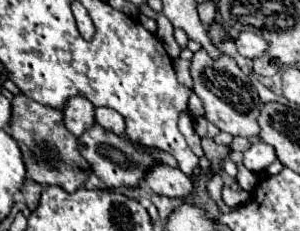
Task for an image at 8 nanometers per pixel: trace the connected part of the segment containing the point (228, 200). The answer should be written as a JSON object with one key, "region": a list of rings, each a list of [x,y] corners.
{"region":[[[230,187],[222,189],[222,201],[226,205],[242,205],[248,201],[248,197],[250,197],[248,191],[230,191]]]}

